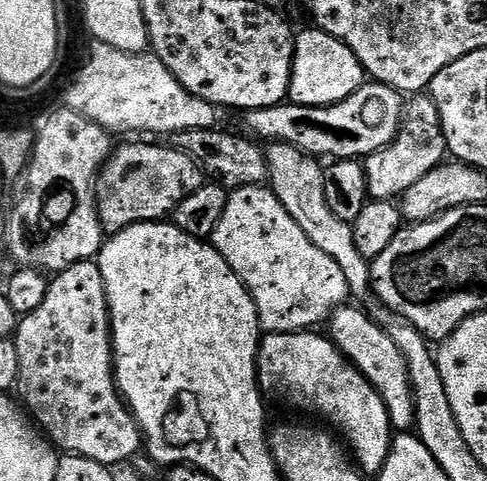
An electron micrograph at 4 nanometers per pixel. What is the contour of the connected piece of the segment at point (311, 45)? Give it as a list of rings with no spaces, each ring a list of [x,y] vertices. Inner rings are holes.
[[[299,30],[294,41],[289,102],[299,103],[301,107],[327,107],[352,97],[352,93],[356,93],[356,89],[360,89],[368,79],[356,53],[328,33],[309,30]]]

